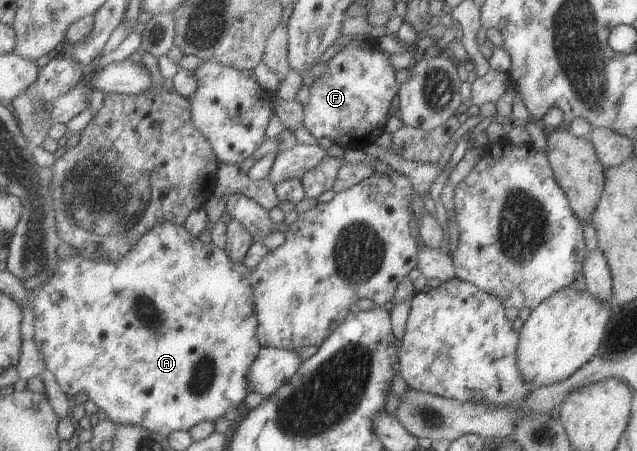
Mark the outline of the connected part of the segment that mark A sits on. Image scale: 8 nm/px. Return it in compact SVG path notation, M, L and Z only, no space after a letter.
M174 222L158 224L148 232L130 253L119 262L110 260L91 260L80 253L64 257L56 268L52 279L41 288L36 288L34 340L38 351L44 357L46 368L57 377L60 389L72 400L80 391L84 391L88 399L102 408L112 421L130 426L142 426L159 434L170 435L173 431L186 430L204 420L216 421L226 415L230 409L240 406L249 391L249 369L259 356L263 345L258 338L258 316L255 310L255 293L251 284L252 270L244 263L231 260L226 250L207 244L199 237L190 235L186 227Z

